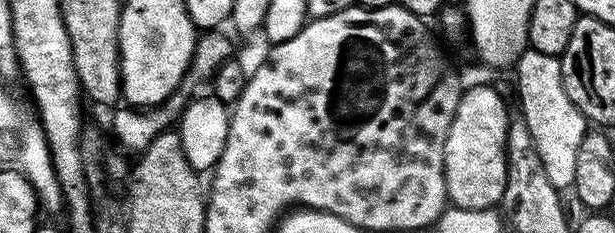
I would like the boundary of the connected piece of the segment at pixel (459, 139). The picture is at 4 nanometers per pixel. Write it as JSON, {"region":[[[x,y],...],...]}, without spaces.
{"region":[[[482,84],[479,88],[467,87],[463,91],[442,155],[446,194],[453,207],[485,212],[501,205],[508,167],[507,125],[506,104],[496,89]]]}

